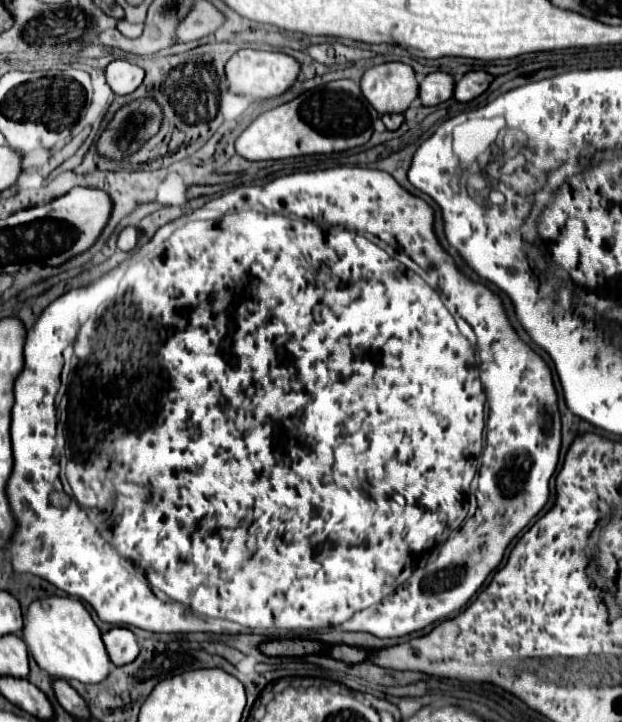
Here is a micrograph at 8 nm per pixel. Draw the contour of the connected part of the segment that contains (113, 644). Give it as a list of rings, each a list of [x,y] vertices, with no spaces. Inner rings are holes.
[[[114,627],[108,633],[102,635],[104,645],[108,649],[108,655],[112,657],[114,665],[126,665],[132,663],[138,653],[140,653],[140,645],[136,635],[130,629],[124,627]]]

